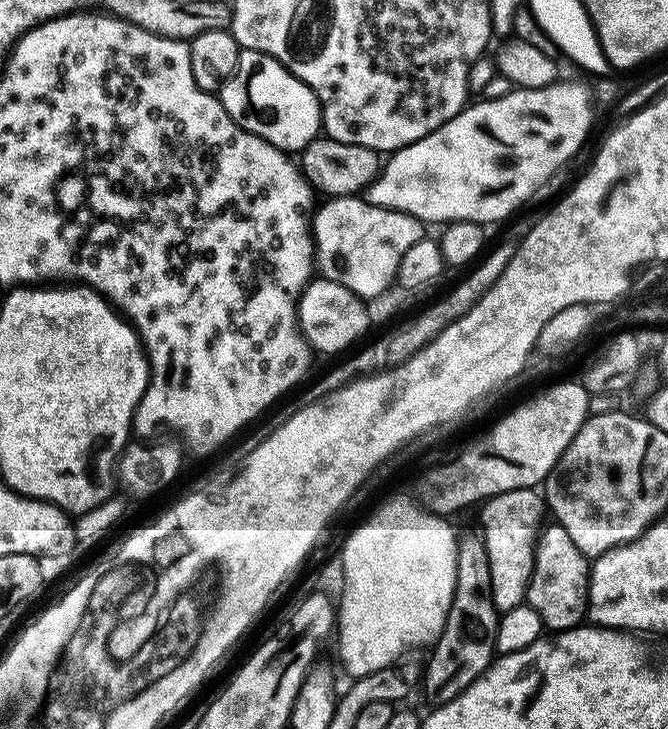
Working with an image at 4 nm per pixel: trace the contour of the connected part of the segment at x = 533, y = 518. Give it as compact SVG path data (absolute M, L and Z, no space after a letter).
M519 488L490 497L483 501L480 510L484 552L488 555L486 567L492 579L492 601L501 613L506 613L523 605L528 595L528 579L532 576L534 551L542 526L540 518L546 514L546 504L536 488Z

